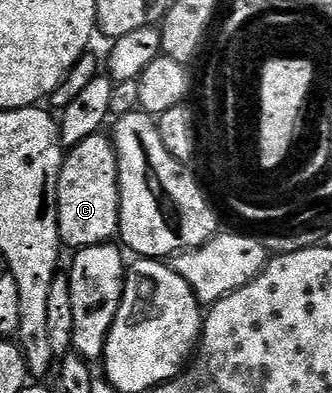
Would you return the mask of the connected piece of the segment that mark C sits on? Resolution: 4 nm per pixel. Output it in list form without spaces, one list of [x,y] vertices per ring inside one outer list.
[[[96,134],[85,138],[76,148],[70,149],[63,157],[63,169],[57,186],[57,218],[59,239],[71,250],[88,248],[94,244],[106,244],[116,239],[119,231],[119,167],[117,154],[110,135]]]

